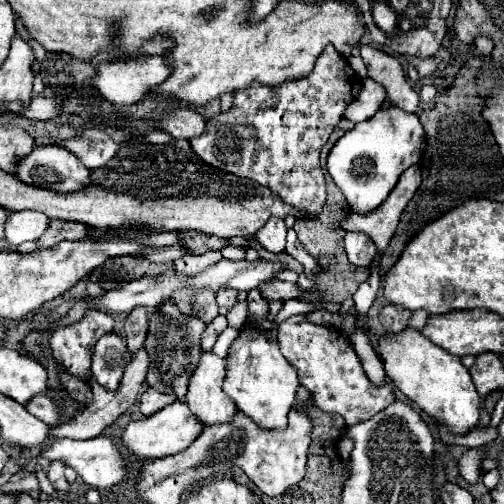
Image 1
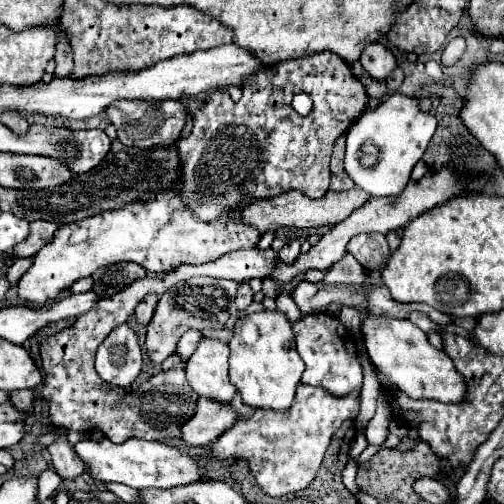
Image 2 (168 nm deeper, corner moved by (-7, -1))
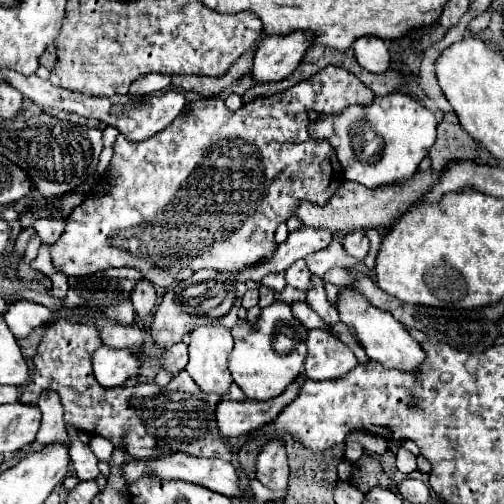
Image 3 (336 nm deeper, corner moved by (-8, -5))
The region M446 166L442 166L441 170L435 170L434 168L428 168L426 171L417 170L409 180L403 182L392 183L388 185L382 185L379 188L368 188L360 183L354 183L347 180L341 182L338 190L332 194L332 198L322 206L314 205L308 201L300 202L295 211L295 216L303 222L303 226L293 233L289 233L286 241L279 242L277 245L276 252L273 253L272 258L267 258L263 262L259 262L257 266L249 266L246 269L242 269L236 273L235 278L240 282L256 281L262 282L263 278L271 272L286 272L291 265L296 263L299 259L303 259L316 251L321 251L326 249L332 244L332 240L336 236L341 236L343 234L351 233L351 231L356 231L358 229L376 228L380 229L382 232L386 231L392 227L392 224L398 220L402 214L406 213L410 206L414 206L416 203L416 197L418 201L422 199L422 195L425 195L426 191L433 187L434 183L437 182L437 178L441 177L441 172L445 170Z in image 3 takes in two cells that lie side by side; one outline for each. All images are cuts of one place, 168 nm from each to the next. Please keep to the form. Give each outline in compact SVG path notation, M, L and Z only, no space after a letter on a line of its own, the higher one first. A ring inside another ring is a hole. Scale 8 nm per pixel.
M442 166L441 170L434 168L428 168L426 171L417 170L407 181L382 185L379 188L368 188L360 183L343 180L338 190L332 194L332 198L326 204L318 206L308 201L300 202L296 208L295 216L303 222L303 226L329 229L337 236L358 229L364 230L367 227L380 229L384 232L391 228L392 224L410 209L410 206L416 204L412 202L416 201L416 197L418 197L418 201L422 199L422 195L425 195L426 191L433 187L445 168L446 166Z
M302 226L293 233L289 233L286 241L279 242L272 258L259 262L257 266L249 266L236 273L235 278L240 282L262 282L263 278L271 272L286 272L291 265L316 251L326 249L336 238L332 230L308 228Z

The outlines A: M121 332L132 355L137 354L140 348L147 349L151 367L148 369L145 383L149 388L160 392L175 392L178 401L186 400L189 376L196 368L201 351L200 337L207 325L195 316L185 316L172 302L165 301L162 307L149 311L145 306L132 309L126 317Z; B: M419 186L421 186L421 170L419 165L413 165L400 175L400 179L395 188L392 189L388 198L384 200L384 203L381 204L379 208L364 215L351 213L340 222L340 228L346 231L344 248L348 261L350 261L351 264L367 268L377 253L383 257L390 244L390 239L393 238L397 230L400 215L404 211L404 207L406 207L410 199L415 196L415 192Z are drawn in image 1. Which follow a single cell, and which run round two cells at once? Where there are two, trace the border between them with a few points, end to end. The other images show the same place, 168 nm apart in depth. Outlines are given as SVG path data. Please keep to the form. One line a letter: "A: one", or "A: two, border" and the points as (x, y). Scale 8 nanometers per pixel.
A: two, border (149, 311), (147, 315), (147, 332), (142, 344), (143, 346)
B: two, border (346, 231), (355, 230), (365, 233), (372, 241), (377, 252)

